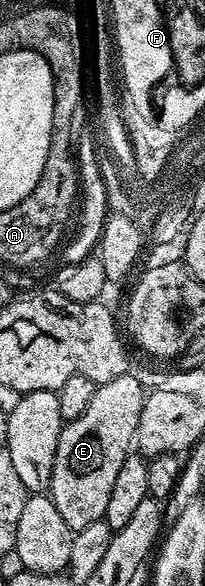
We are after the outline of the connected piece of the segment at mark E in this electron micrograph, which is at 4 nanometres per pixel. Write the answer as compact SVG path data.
M133 373L120 375L100 384L95 397L91 397L91 405L87 405L87 409L83 409L79 417L68 420L62 426L47 494L52 499L55 509L59 509L63 521L67 521L73 532L87 529L87 525L104 519L107 513L107 500L111 498L111 489L115 486L115 476L119 474L119 468L122 467L125 458L131 454L131 448L137 438L137 426L143 413L146 394L146 388L141 388L140 381Z

